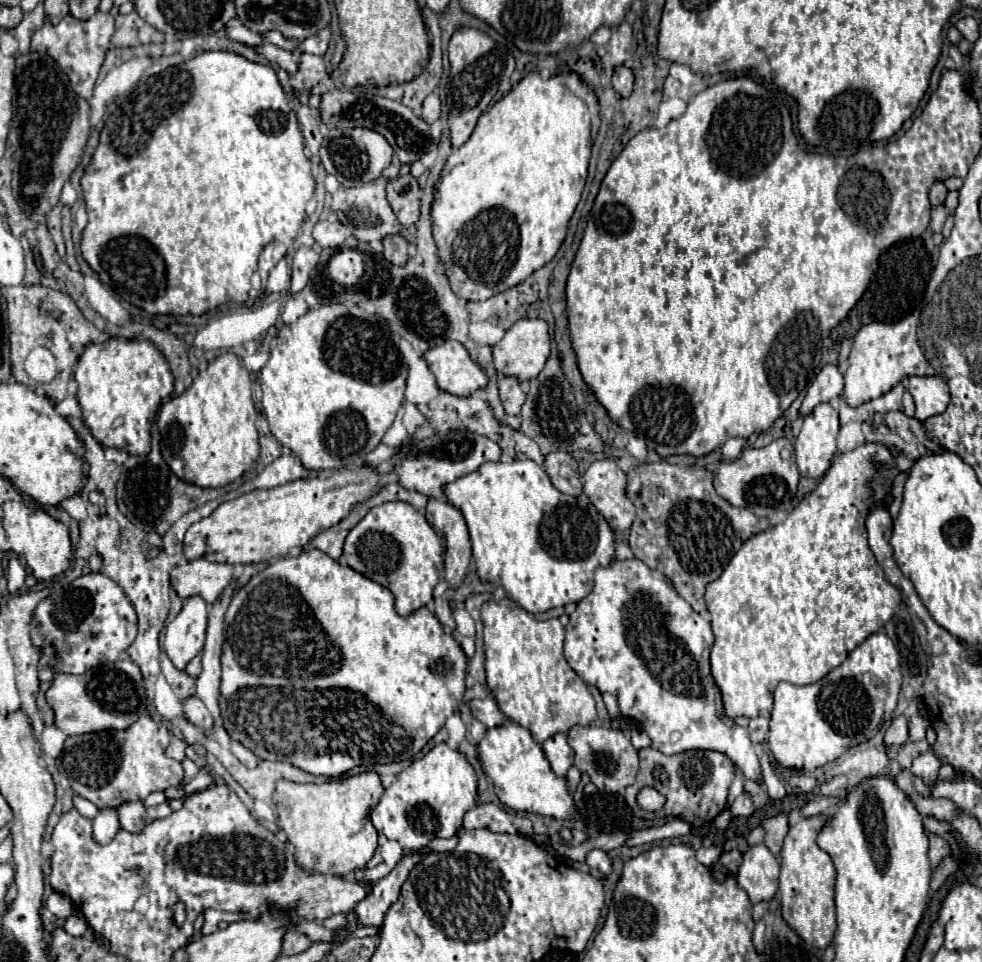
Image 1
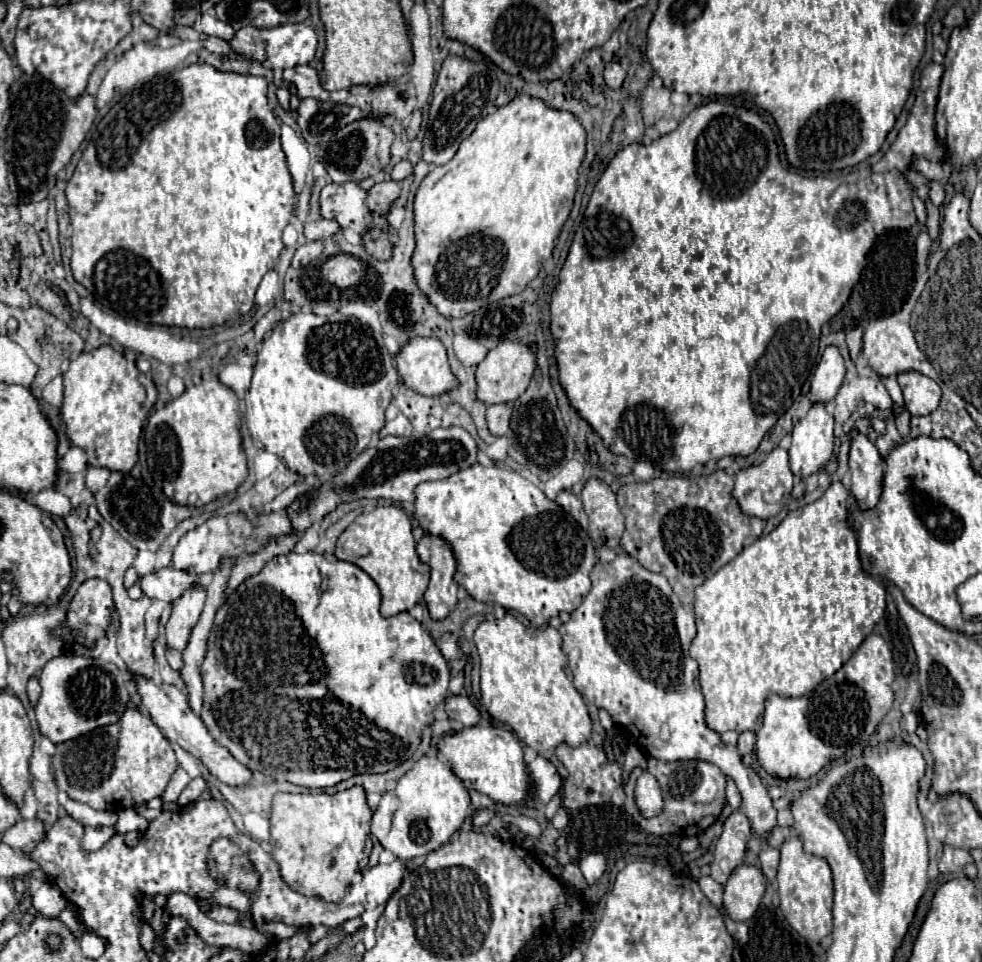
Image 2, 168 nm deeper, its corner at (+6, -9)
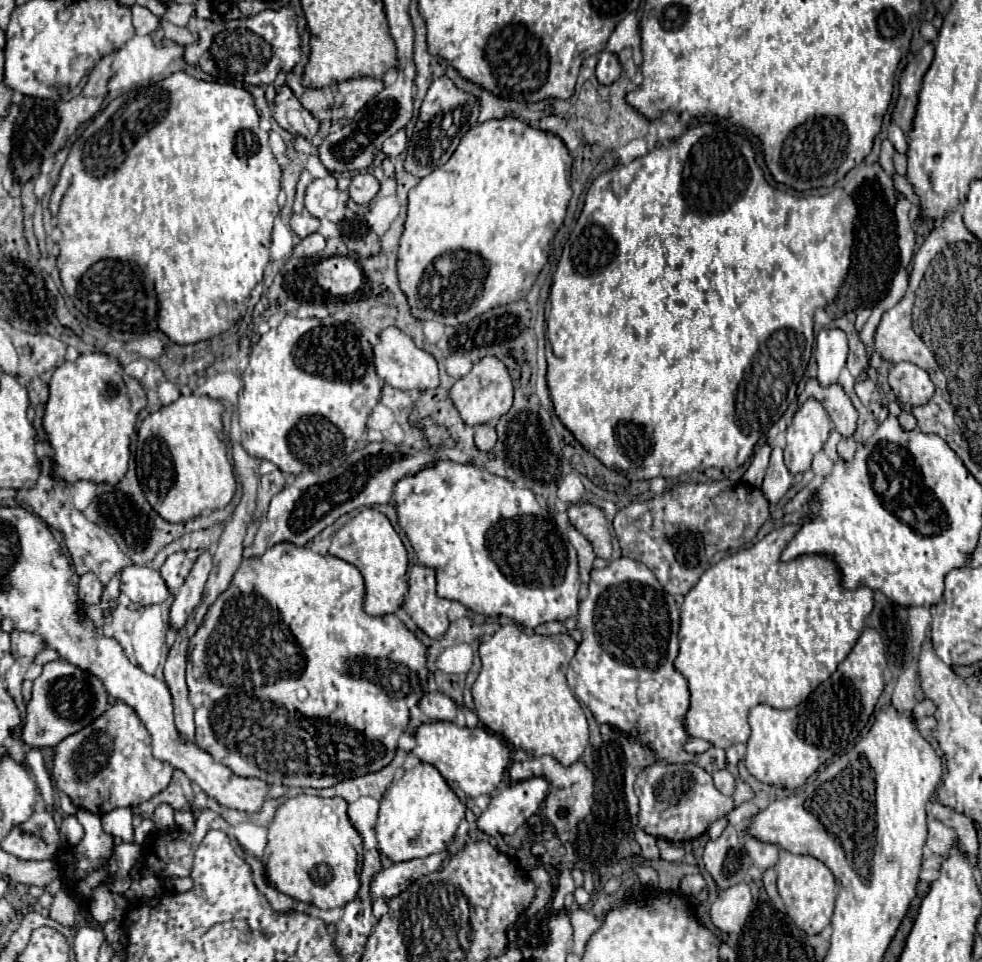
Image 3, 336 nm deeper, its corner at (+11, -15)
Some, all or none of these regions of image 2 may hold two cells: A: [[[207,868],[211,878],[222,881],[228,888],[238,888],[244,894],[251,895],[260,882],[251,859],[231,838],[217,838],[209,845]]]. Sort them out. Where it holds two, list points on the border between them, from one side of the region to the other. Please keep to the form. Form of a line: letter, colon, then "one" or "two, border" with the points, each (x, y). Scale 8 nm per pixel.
A: one

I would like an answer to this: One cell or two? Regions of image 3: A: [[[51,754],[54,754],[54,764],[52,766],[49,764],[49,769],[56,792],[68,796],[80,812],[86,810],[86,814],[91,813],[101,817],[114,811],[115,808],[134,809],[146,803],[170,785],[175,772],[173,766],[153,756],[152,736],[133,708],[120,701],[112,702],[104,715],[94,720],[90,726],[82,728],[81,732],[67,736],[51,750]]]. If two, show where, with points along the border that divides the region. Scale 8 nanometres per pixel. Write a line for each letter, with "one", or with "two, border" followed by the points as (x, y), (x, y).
A: one

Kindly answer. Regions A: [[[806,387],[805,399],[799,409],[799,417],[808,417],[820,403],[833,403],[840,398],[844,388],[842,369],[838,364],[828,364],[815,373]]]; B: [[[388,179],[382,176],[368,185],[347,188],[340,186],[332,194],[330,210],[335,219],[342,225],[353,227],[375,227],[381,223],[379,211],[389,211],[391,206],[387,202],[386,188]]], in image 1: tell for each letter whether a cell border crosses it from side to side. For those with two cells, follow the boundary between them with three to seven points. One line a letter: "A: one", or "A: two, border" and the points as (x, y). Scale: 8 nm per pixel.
A: one
B: one

